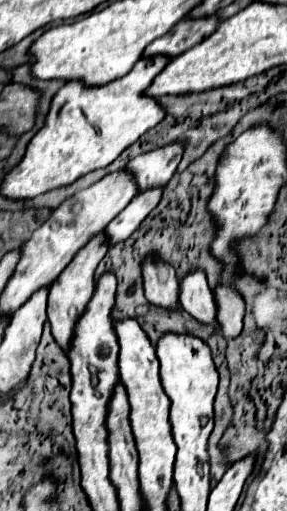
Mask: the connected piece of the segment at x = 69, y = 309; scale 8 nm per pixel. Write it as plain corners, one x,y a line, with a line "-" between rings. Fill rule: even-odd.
99,233
99,237
91,237
91,241
79,249
75,261
71,261
71,265
67,265
67,269
63,269
63,273
55,279
55,283
49,289
49,301
47,301
47,317
51,323
51,331
53,337
57,341
57,345
61,345
65,351
71,343
73,337
73,327
75,321
81,317
81,313
85,311
91,295
93,295
93,281
95,281
95,269
99,265
99,261
103,259
103,255
109,249
109,241
105,233

